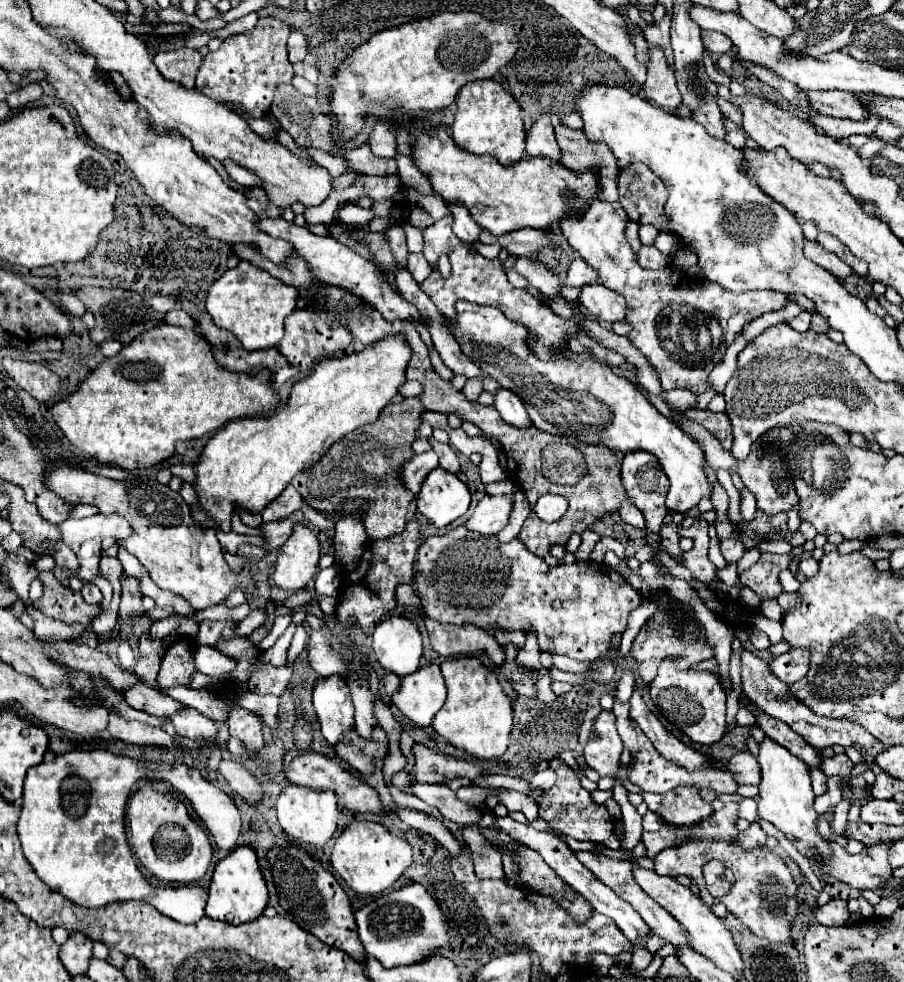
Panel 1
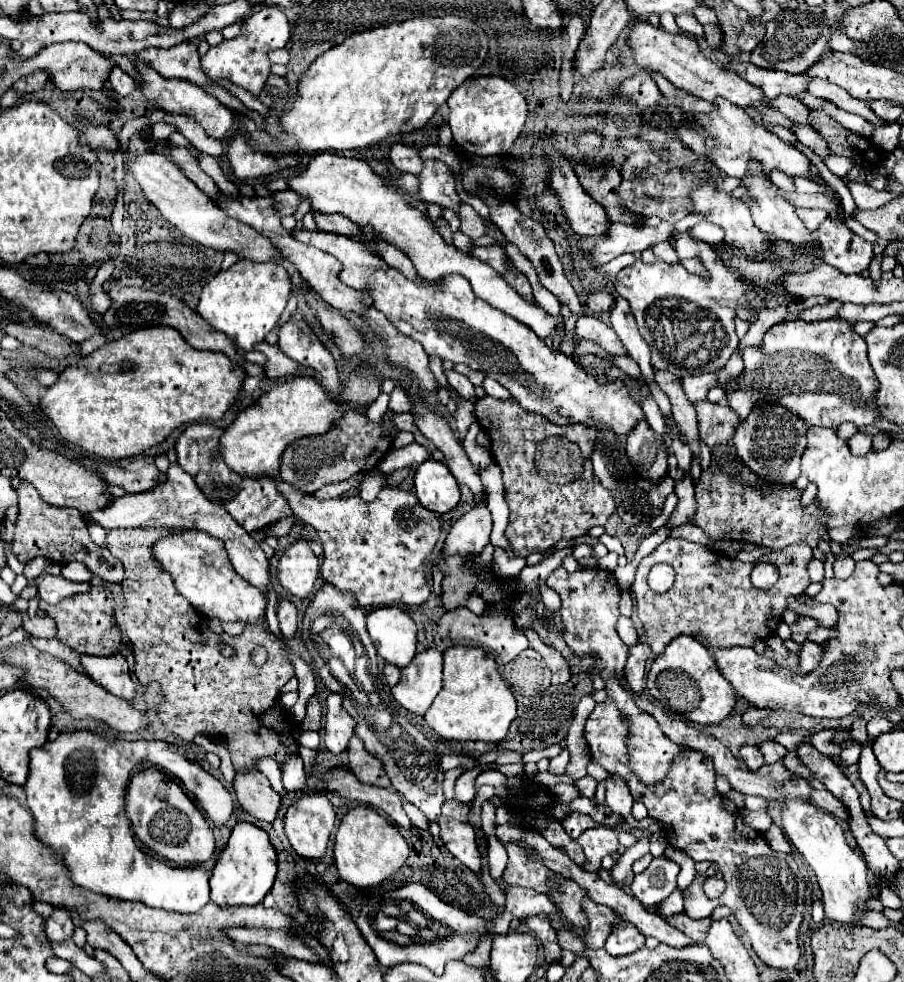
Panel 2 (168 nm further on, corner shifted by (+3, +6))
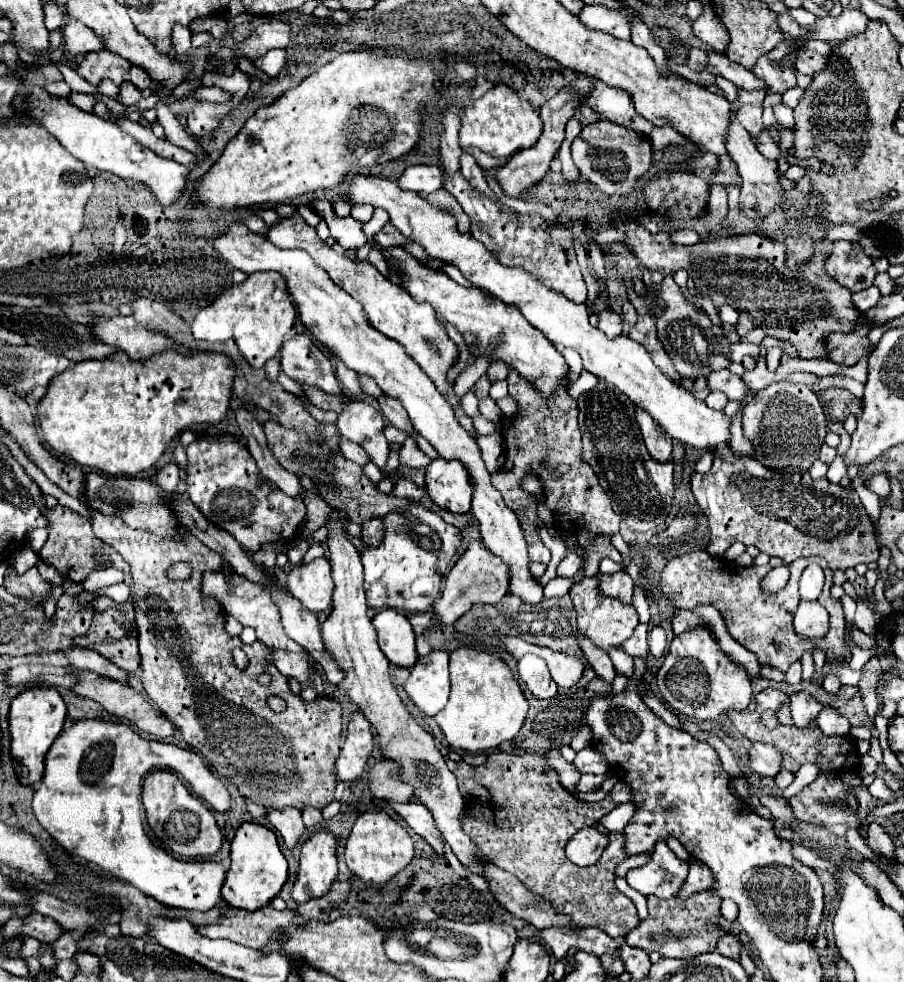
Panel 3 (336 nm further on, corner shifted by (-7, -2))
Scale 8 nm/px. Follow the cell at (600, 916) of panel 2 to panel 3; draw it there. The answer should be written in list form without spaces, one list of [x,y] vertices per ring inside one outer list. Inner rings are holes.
[[[709,891],[693,893],[689,899],[671,897],[669,901],[649,895],[647,905],[649,905],[649,917],[641,921],[637,929],[629,931],[625,937],[627,945],[639,947],[647,953],[659,951],[661,957],[685,957],[685,959],[697,957],[703,955],[705,951],[707,953],[715,951],[717,941],[733,931],[731,923],[723,919],[719,913],[721,901],[717,901]]]

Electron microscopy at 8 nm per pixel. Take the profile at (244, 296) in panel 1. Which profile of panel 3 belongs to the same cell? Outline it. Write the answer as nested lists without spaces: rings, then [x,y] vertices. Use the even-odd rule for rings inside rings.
[[[265,271],[249,275],[241,285],[233,285],[225,293],[221,293],[209,307],[201,309],[195,315],[191,329],[195,339],[205,339],[213,343],[235,339],[245,361],[251,365],[253,371],[259,371],[267,359],[277,357],[281,343],[293,323],[295,307],[289,291],[285,289],[285,279],[275,271]]]

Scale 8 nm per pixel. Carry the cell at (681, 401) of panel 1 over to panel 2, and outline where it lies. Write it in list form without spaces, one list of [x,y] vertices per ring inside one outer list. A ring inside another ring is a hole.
[[[707,373],[707,375],[691,375],[691,377],[683,377],[681,379],[681,387],[687,395],[687,399],[691,403],[695,401],[703,401],[707,397],[707,391],[711,387],[717,385],[717,375],[715,373]]]

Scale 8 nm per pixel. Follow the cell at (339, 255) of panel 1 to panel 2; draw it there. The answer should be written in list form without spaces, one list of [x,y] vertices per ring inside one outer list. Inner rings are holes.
[[[293,229],[291,237],[333,255],[341,263],[339,279],[359,291],[367,285],[373,307],[379,309],[401,333],[419,341],[427,355],[435,355],[451,363],[465,363],[471,369],[485,373],[505,385],[511,397],[525,411],[543,415],[555,425],[581,423],[587,427],[611,429],[617,435],[631,433],[635,425],[645,419],[641,405],[631,399],[627,387],[623,387],[619,379],[605,381],[605,385],[601,385],[595,375],[589,375],[575,361],[575,357],[547,347],[533,329],[527,329],[527,325],[515,321],[515,317],[479,299],[473,293],[471,283],[463,277],[443,277],[443,281],[437,281],[443,285],[439,291],[411,283],[403,277],[403,273],[367,253],[363,245],[357,245],[357,241],[351,241],[349,237],[309,229]]]

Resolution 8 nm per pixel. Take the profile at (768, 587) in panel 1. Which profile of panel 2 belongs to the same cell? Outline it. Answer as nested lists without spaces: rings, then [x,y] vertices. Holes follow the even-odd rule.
[[[667,537],[653,553],[643,557],[633,583],[637,615],[643,619],[647,645],[655,655],[659,655],[673,641],[673,637],[701,635],[701,643],[713,649],[727,649],[733,645],[751,647],[755,639],[765,639],[777,631],[781,611],[787,608],[797,611],[798,615],[815,617],[823,627],[835,625],[837,613],[831,604],[806,606],[796,602],[789,606],[785,601],[789,595],[803,593],[811,583],[807,577],[807,563],[811,557],[811,547],[803,541],[761,557],[759,563],[773,563],[779,569],[779,579],[771,589],[755,589],[749,577],[755,563],[743,563],[731,557],[727,559],[727,555],[699,543]],[[655,563],[669,563],[677,573],[673,587],[661,595],[653,593],[647,585],[647,573]]]

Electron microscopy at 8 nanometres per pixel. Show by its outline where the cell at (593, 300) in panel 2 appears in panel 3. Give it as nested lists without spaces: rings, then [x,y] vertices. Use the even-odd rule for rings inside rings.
[[[603,311],[599,313],[599,329],[609,337],[609,339],[615,339],[621,335],[623,331],[623,319],[621,315],[613,313],[613,311]]]

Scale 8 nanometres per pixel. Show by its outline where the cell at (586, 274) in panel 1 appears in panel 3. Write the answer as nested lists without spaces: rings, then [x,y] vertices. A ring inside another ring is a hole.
[[[681,229],[671,233],[671,241],[677,241],[679,245],[695,245],[699,243],[699,235],[693,229]]]

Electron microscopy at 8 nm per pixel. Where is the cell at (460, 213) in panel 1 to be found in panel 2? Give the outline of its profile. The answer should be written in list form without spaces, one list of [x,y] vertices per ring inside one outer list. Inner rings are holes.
[[[435,159],[425,161],[417,179],[419,179],[417,195],[421,201],[441,205],[443,209],[451,207],[455,213],[459,213],[461,197],[455,189],[455,177],[453,171],[443,161]]]

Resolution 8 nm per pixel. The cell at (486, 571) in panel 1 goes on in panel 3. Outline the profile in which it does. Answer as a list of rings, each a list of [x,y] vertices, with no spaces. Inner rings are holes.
[[[589,577],[589,579],[581,579],[579,583],[573,583],[571,599],[573,599],[575,611],[577,611],[579,631],[583,635],[587,635],[603,651],[607,651],[609,647],[621,645],[625,639],[629,639],[633,635],[633,629],[639,623],[639,617],[637,617],[637,611],[633,605],[625,605],[625,603],[617,601],[615,597],[605,597],[599,591],[597,577]]]

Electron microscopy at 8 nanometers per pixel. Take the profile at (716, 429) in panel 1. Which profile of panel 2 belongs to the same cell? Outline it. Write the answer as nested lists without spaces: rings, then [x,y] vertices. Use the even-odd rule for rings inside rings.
[[[697,401],[693,405],[699,417],[701,439],[711,449],[711,467],[703,469],[695,483],[695,525],[713,539],[763,545],[775,551],[799,541],[815,547],[825,533],[823,525],[819,525],[817,505],[813,503],[807,509],[801,509],[801,493],[793,485],[771,485],[769,481],[763,481],[763,477],[747,471],[735,453],[733,435],[739,417],[731,407],[709,401]]]

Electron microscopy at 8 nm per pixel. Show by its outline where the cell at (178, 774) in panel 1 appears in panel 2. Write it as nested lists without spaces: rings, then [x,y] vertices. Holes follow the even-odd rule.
[[[89,731],[59,733],[57,739],[47,741],[47,745],[33,749],[29,755],[31,755],[29,775],[23,789],[27,795],[29,811],[33,813],[35,839],[43,841],[43,845],[49,847],[61,859],[61,863],[67,867],[69,879],[75,881],[75,885],[89,889],[93,893],[107,895],[107,897],[117,897],[123,901],[141,901],[149,907],[159,907],[159,909],[177,911],[177,913],[197,913],[203,905],[207,905],[209,875],[193,867],[171,867],[169,863],[157,861],[151,855],[143,853],[139,845],[135,843],[129,821],[125,817],[123,799],[125,799],[125,789],[127,789],[133,767],[147,761],[167,773],[173,773],[181,781],[181,785],[197,799],[199,807],[215,823],[215,827],[223,827],[233,815],[233,795],[223,787],[219,779],[215,779],[197,763],[177,755],[169,743],[143,741],[143,739],[141,741],[105,739]]]

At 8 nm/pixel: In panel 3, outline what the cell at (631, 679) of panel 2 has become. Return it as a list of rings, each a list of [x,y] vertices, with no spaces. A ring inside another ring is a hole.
[[[639,623],[633,635],[621,645],[631,657],[649,657],[649,645],[647,645],[647,635],[649,635],[649,625]]]

